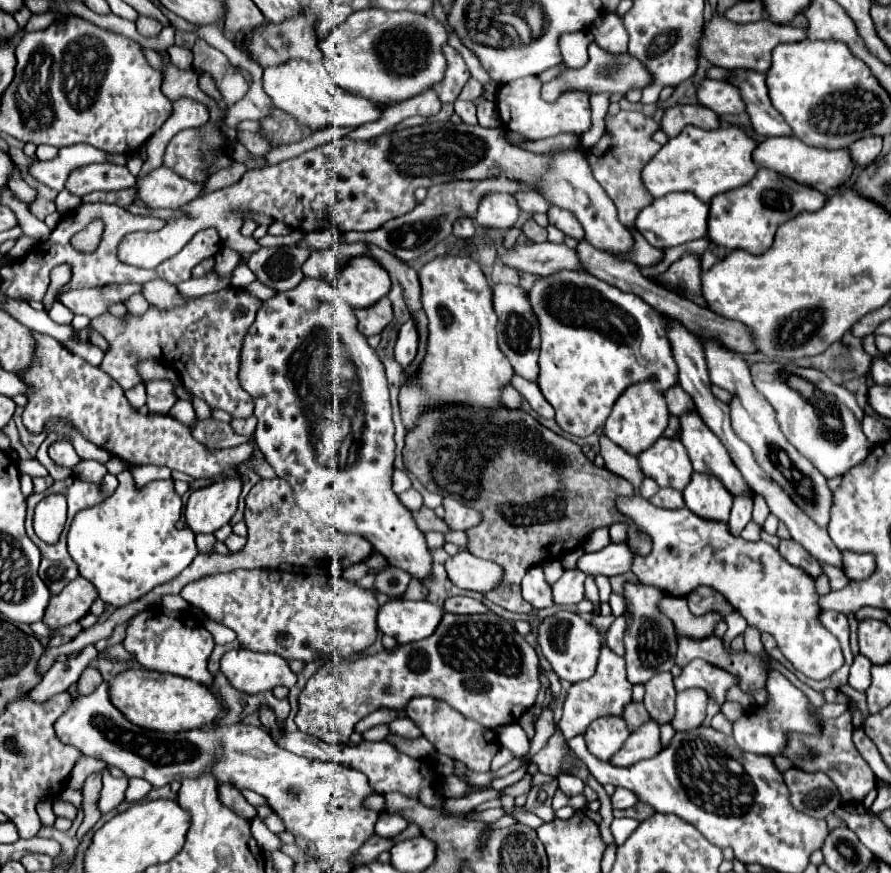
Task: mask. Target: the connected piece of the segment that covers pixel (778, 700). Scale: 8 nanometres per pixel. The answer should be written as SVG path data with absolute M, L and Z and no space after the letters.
M771 671L767 679L767 691L769 691L769 701L765 707L757 711L747 711L737 723L733 723L733 739L735 743L755 755L777 755L785 749L787 743L787 733L789 731L801 731L801 733L819 733L817 721L809 715L809 699L805 697L803 691L799 691L787 677L783 677L779 671Z

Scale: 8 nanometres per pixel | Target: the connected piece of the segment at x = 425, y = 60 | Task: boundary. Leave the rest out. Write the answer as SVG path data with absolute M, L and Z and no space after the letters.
M367 9L367 11L357 11L343 23L339 23L327 37L319 39L319 49L323 53L323 65L333 77L333 81L343 87L351 89L357 95L391 105L391 103L401 103L417 93L423 93L431 85L443 79L443 73L447 69L447 61L441 53L441 47L447 43L447 31L445 27L431 15L421 15L421 13L411 13L411 11L385 11L385 9Z

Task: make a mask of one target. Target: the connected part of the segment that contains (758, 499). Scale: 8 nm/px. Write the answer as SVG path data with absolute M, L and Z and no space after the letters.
M755 495L755 509L753 509L753 521L759 525L759 527L763 527L763 523L765 523L765 519L767 519L767 515L769 515L769 507L767 507L767 503L765 503L765 499L761 497L761 495Z

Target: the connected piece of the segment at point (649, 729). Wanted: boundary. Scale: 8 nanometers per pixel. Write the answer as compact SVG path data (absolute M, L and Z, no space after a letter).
M647 721L641 725L629 739L625 741L625 747L609 759L611 765L615 767L631 767L633 763L641 759L649 759L661 751L661 741L659 741L659 725L655 721Z

